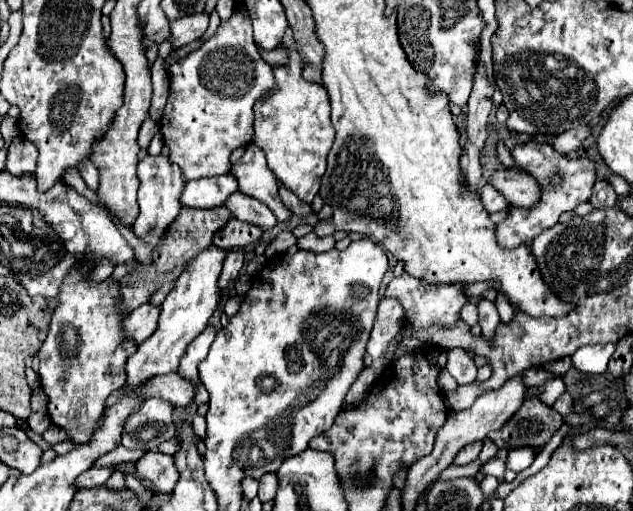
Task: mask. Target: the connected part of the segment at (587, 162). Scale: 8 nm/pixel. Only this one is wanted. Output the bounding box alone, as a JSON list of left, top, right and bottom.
[496,143,598,249]

